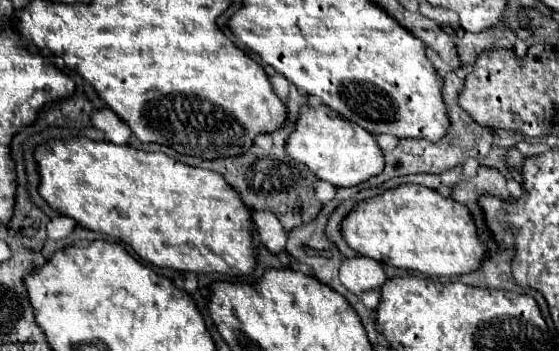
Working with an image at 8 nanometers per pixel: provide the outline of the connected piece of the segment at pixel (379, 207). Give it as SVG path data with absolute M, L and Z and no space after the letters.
M399 185L375 199L355 205L355 209L341 221L339 231L347 245L363 257L371 257L383 265L419 271L427 277L457 277L475 271L485 259L485 247L475 237L475 225L467 207L435 193L423 185Z

